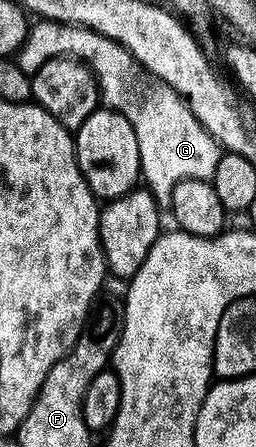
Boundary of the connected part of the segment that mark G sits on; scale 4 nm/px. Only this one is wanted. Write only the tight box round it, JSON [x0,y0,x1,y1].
[16,19,223,206]

